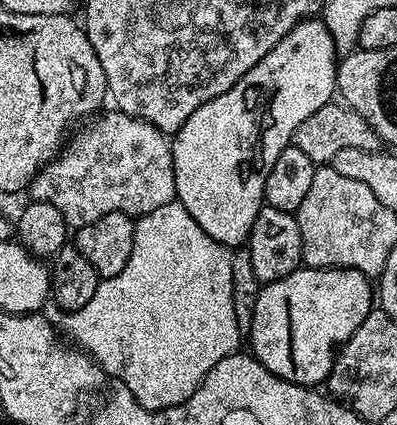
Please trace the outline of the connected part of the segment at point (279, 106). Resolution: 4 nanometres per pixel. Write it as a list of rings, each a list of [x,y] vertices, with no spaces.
[[[321,18],[303,19],[260,62],[252,65],[252,69],[248,69],[248,73],[244,73],[244,77],[240,77],[240,81],[236,81],[236,85],[232,85],[232,89],[228,89],[228,93],[224,93],[220,97],[212,97],[212,101],[200,105],[200,109],[196,109],[196,113],[192,113],[192,117],[188,117],[184,121],[180,130],[173,132],[170,148],[172,149],[174,176],[176,177],[177,202],[182,203],[184,209],[188,209],[188,213],[192,213],[192,221],[196,221],[196,225],[200,225],[200,229],[204,229],[204,233],[208,233],[208,237],[212,237],[212,241],[220,241],[220,245],[235,249],[243,246],[249,240],[252,225],[264,206],[268,173],[272,173],[272,165],[276,165],[276,157],[280,157],[280,153],[284,153],[284,149],[291,146],[296,129],[304,121],[308,121],[308,117],[312,117],[312,113],[316,113],[316,109],[320,109],[335,98],[338,85],[338,58],[339,53],[334,47],[332,33],[328,33]]]

